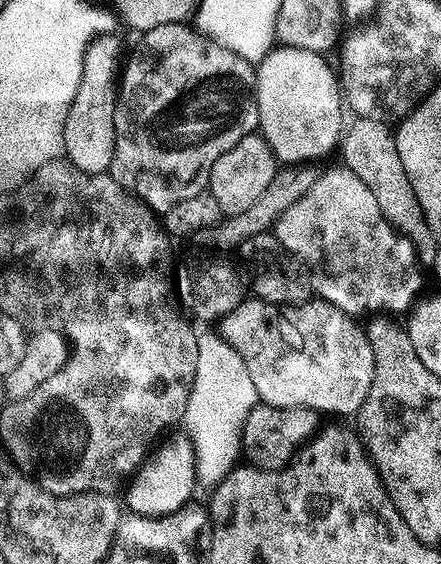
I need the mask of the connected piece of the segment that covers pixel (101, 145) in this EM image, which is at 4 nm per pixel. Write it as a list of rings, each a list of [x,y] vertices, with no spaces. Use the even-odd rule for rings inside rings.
[[[109,33],[103,34],[102,37],[100,35],[94,36],[85,46],[85,57],[81,60],[81,82],[75,91],[75,99],[69,105],[67,119],[63,127],[64,156],[75,167],[79,167],[79,171],[104,173],[108,170],[113,158],[115,151],[115,107],[117,106],[117,90],[119,88],[115,78],[119,73],[119,62],[122,60],[120,57],[121,41]]]

